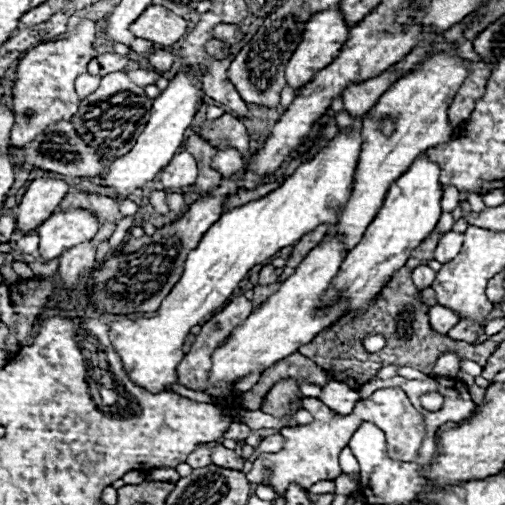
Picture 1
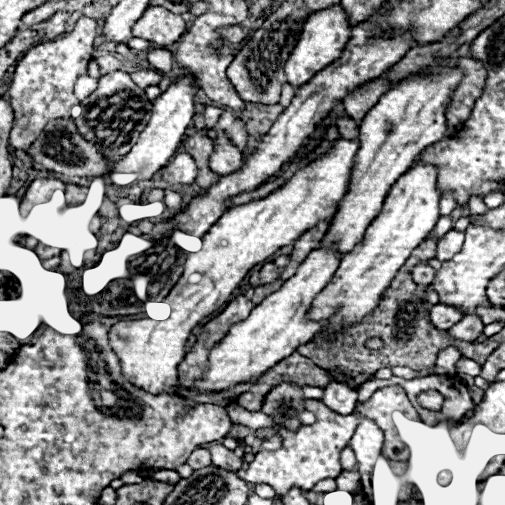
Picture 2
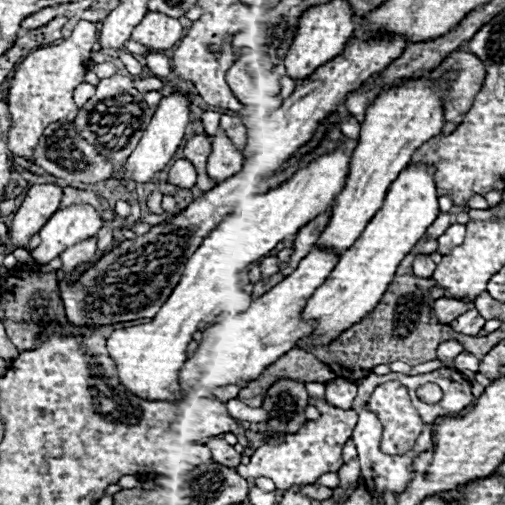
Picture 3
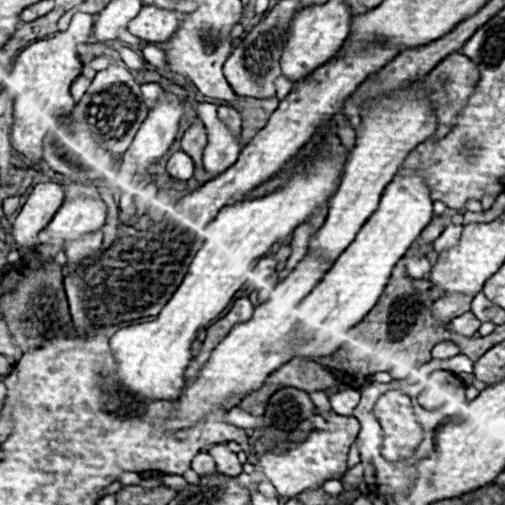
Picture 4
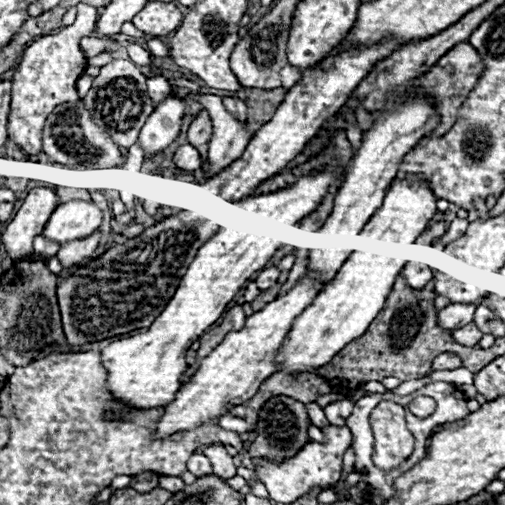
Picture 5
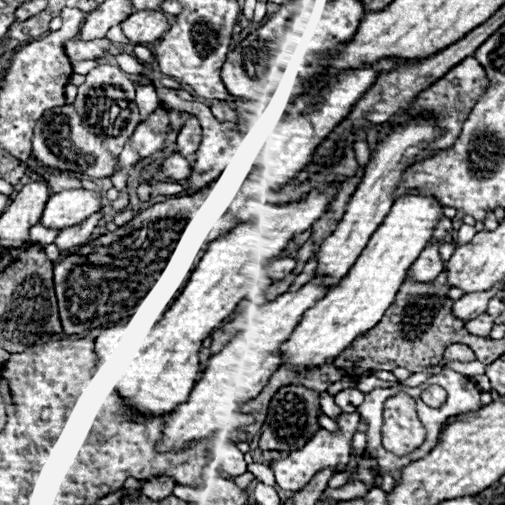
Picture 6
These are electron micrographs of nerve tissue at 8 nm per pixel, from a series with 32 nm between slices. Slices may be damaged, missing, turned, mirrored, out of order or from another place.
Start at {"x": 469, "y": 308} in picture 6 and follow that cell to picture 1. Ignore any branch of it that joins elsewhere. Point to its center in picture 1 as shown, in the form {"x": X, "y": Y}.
{"x": 441, "y": 320}

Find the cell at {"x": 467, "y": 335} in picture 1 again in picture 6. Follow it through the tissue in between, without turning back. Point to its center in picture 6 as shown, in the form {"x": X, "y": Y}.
{"x": 483, "y": 327}

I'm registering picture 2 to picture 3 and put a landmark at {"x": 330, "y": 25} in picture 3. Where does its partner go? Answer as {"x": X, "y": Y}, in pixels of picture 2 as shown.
{"x": 329, "y": 30}

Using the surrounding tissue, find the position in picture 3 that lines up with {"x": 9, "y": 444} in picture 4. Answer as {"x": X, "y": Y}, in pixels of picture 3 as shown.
{"x": 4, "y": 446}

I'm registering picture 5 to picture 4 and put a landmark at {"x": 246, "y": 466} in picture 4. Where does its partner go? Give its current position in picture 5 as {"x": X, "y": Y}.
{"x": 241, "y": 469}

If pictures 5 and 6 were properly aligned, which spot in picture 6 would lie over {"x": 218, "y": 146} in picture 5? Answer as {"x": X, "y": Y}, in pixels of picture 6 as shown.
{"x": 207, "y": 155}

